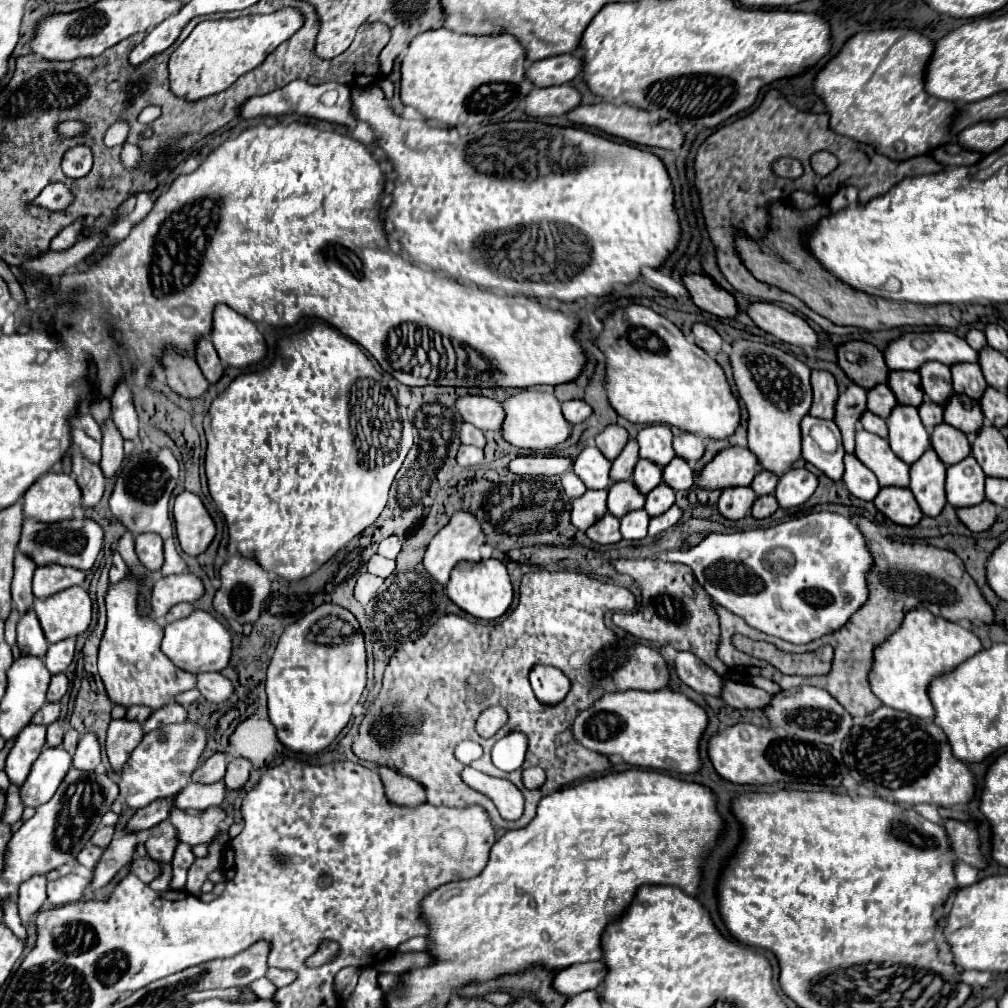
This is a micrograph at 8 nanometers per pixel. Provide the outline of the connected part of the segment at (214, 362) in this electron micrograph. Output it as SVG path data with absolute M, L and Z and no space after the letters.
M202 336L200 340L196 340L196 350L194 352L196 352L194 358L196 358L196 362L198 362L204 378L210 384L218 382L224 368L222 368L222 362L220 362L220 358L218 358L218 354L216 354L210 338L208 336Z

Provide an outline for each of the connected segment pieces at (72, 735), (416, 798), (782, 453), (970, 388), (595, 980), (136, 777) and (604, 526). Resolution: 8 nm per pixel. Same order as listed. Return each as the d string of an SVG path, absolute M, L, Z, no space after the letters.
M68 728L68 730L66 730L66 734L64 734L64 742L62 742L62 746L64 746L70 754L74 754L78 740L80 740L80 732L78 732L78 730L74 730L74 728Z
M378 766L376 772L384 784L384 794L392 804L412 808L412 806L426 802L426 792L418 782L414 782L406 776L400 776L398 772L394 772L386 766Z
M736 340L732 344L730 360L738 394L750 414L748 448L758 458L762 470L782 476L802 456L800 422L812 404L810 370L780 348L750 340Z
M958 364L952 368L952 382L956 394L966 394L970 400L980 400L988 388L978 364Z
M602 960L572 964L558 972L558 976L554 978L554 988L558 988L558 992L564 992L566 996L574 996L584 990L596 988L604 980L606 972L608 968Z
M196 722L166 724L154 732L144 734L142 742L134 748L120 778L120 798L126 806L138 810L158 798L176 796L188 782L192 772L200 764L200 756L206 748L206 728Z
M606 514L594 526L590 526L586 530L586 536L592 542L604 544L604 546L606 544L618 544L622 540L622 536L620 536L620 520L614 518L612 514Z

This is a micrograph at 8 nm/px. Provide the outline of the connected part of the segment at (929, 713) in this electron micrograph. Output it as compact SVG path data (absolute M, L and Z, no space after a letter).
M922 608L912 610L906 614L902 626L894 632L894 636L890 634L890 638L874 652L874 666L870 672L872 692L882 700L884 706L932 720L934 706L928 696L930 682L942 674L950 674L950 670L980 650L982 642L960 624L938 618Z

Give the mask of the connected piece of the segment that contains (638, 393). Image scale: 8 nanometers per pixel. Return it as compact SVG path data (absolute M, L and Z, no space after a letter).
M632 304L616 310L604 322L604 332L596 340L606 356L606 392L612 408L630 422L638 424L670 424L682 432L698 434L712 440L730 438L740 424L740 404L722 366L710 358L700 346L688 342L670 320L656 314L646 306Z

